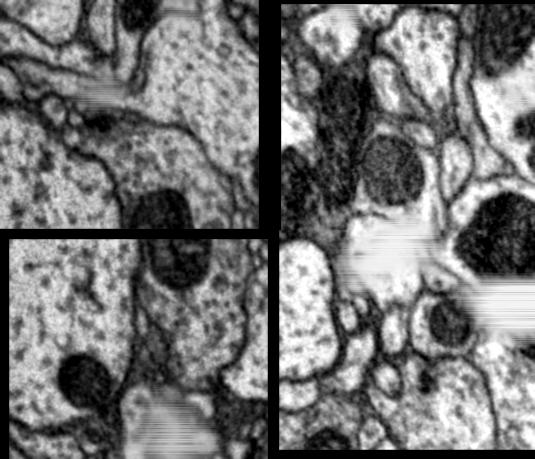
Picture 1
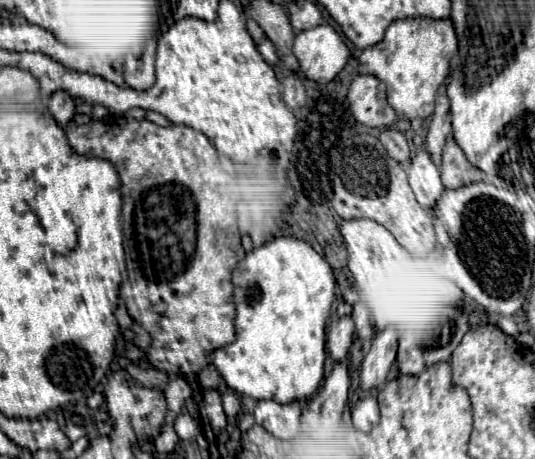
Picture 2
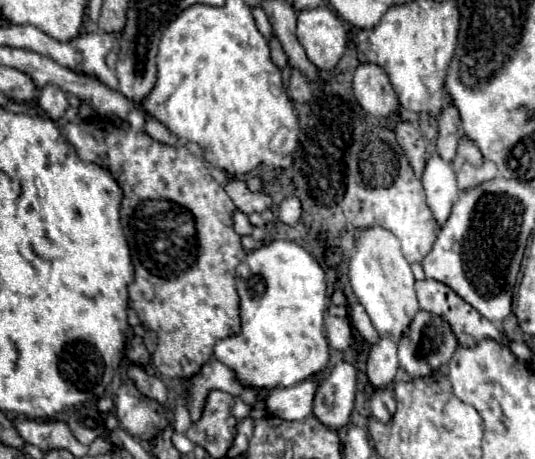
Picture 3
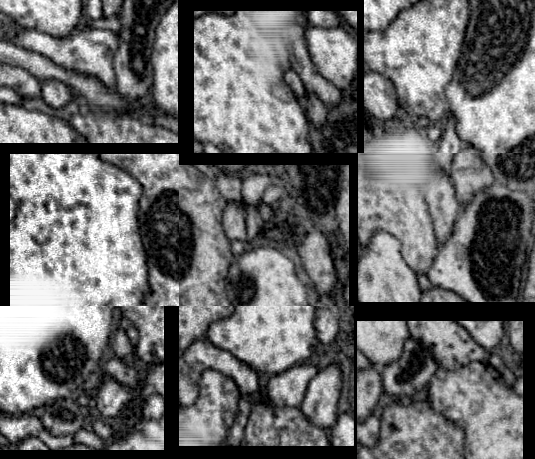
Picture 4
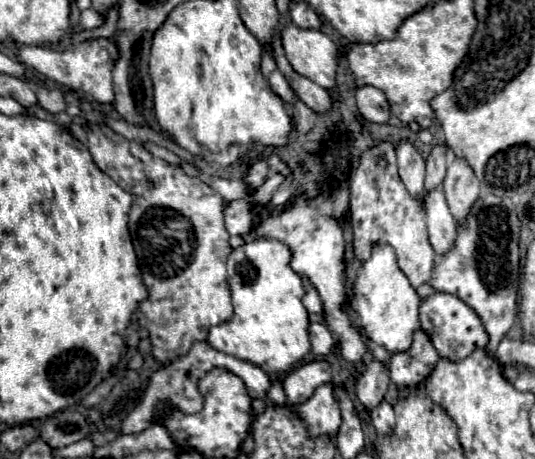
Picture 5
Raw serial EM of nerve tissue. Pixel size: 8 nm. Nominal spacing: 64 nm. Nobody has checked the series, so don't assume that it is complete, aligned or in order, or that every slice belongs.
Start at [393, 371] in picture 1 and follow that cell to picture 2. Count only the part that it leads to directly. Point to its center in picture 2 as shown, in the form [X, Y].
[365, 414]

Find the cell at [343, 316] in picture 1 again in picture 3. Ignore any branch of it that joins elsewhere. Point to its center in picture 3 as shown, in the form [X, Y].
[339, 335]

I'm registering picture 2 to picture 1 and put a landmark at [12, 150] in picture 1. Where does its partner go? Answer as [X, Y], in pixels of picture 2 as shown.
[13, 149]

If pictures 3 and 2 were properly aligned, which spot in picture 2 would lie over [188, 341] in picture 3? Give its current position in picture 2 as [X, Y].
[181, 342]

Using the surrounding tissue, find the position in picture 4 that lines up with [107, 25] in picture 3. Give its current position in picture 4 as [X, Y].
[106, 21]

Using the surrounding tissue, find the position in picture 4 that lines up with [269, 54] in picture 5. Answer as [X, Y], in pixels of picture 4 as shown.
[287, 59]

